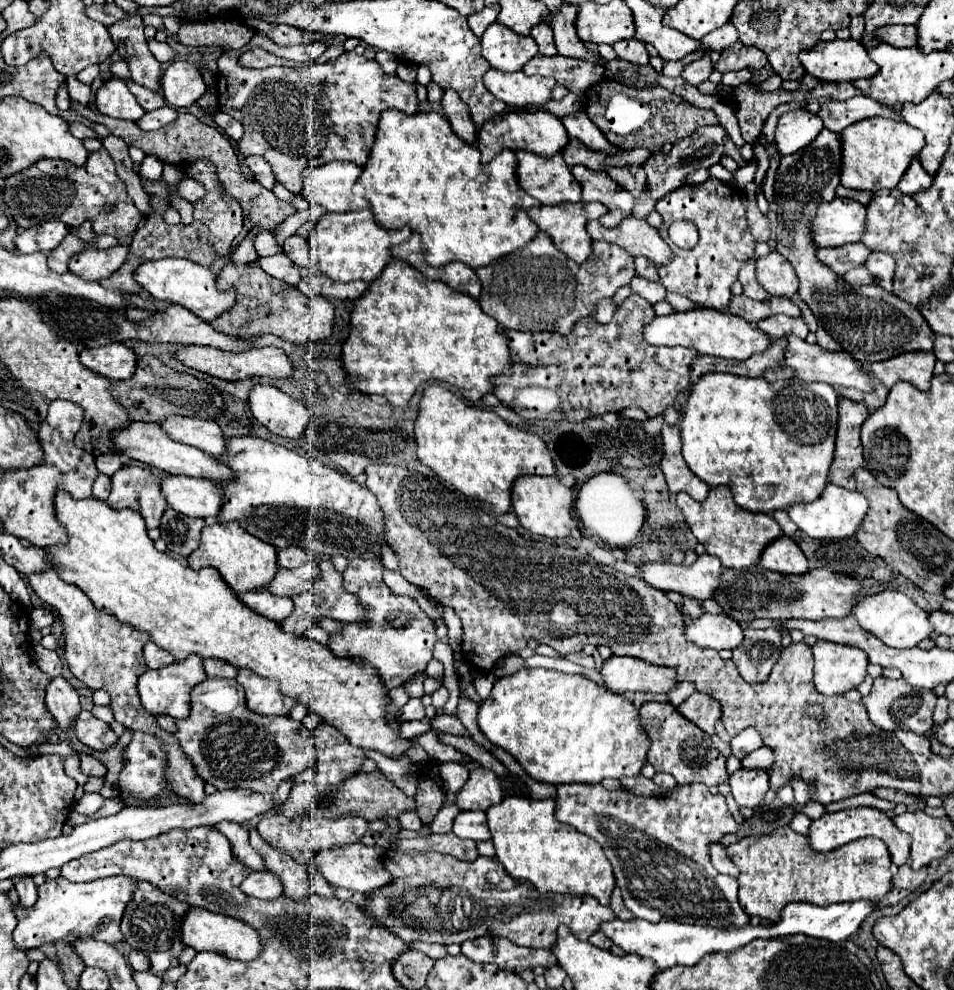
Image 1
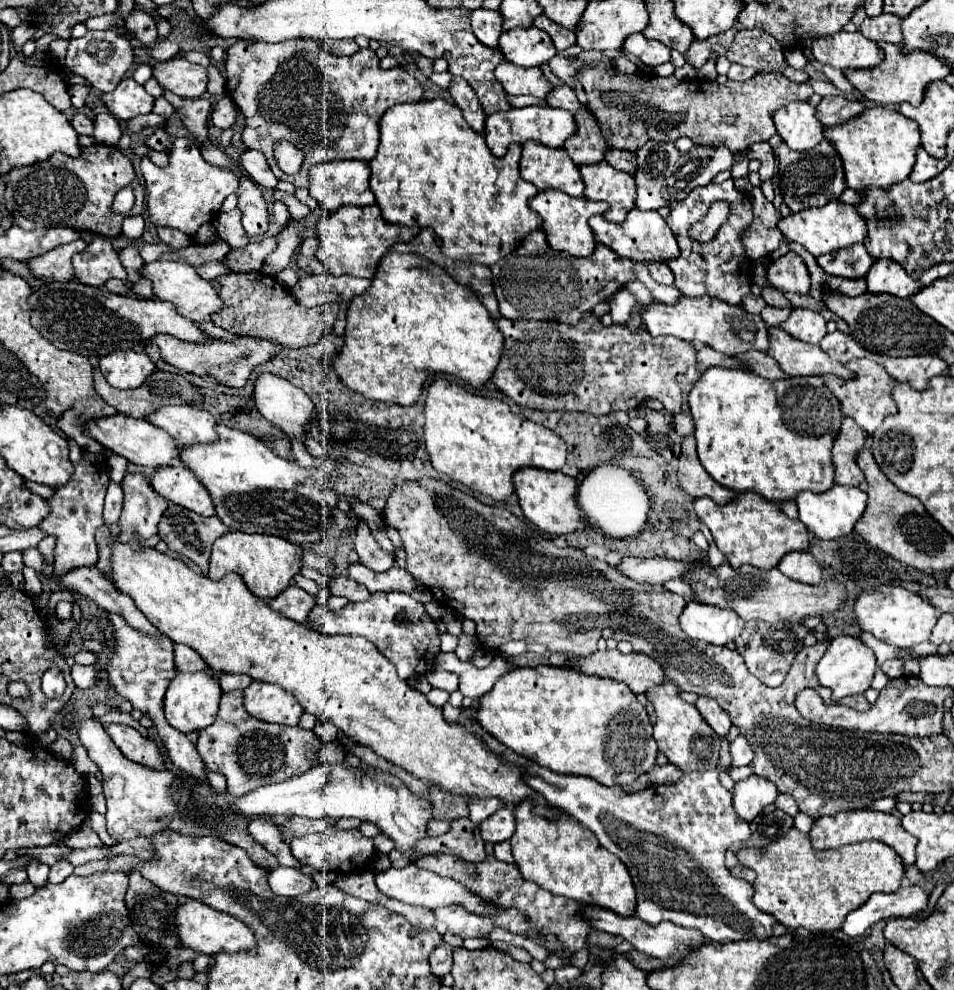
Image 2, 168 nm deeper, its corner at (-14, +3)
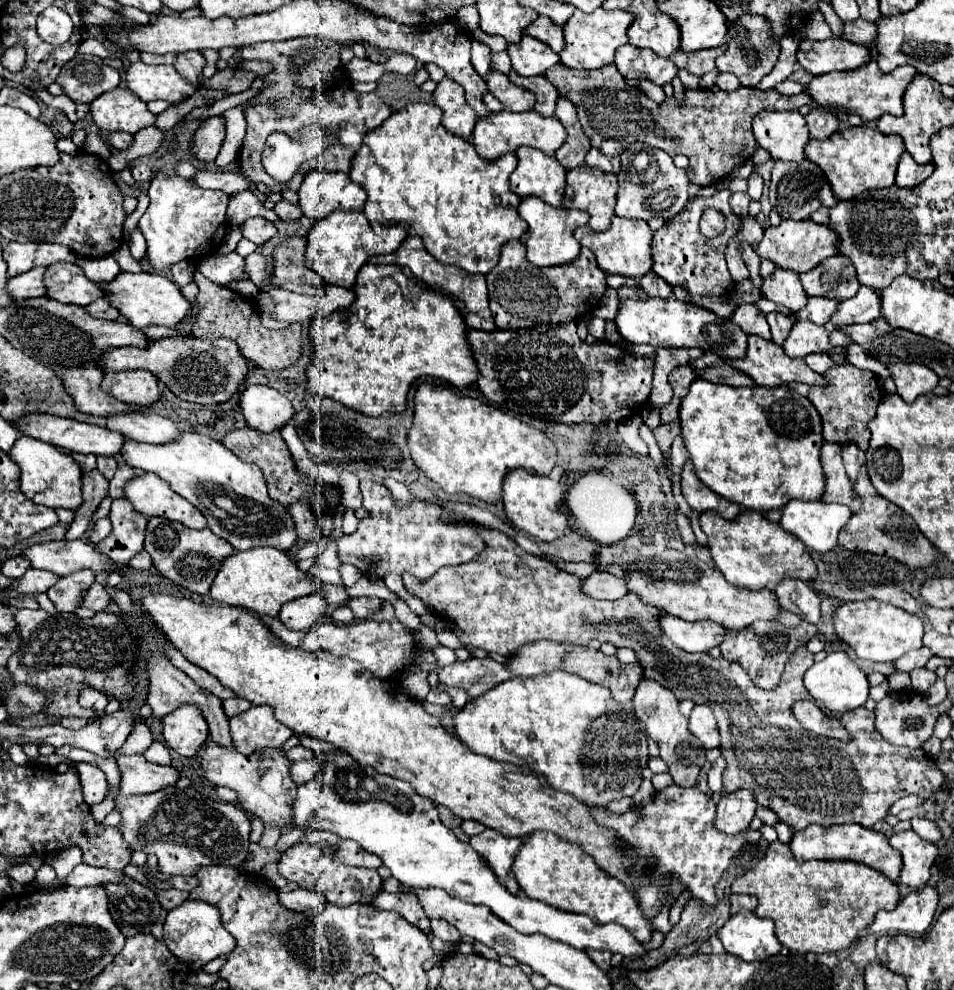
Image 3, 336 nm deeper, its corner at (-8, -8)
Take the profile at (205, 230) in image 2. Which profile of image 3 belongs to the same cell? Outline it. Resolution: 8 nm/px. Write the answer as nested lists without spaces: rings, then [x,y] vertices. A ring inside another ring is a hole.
[[[196,268],[196,285],[200,287],[200,293],[196,297],[198,305],[198,315],[192,317],[192,335],[200,339],[232,339],[238,343],[238,351],[242,353],[244,359],[252,361],[256,367],[268,369],[268,371],[278,371],[290,367],[298,357],[302,349],[302,333],[300,333],[300,323],[292,323],[284,331],[272,331],[266,329],[260,323],[260,315],[254,307],[252,299],[246,299],[238,293],[232,293],[212,281],[208,281],[204,275],[198,273]]]

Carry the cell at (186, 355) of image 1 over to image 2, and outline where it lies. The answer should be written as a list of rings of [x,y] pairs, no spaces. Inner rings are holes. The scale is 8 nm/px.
[[[160,334],[160,336],[154,336],[150,342],[158,344],[160,356],[168,364],[172,364],[172,366],[176,366],[184,372],[194,372],[194,374],[200,374],[200,376],[212,376],[220,384],[236,386],[236,388],[240,388],[248,382],[248,378],[250,378],[250,374],[256,366],[272,360],[274,356],[278,356],[284,350],[282,344],[274,344],[270,340],[260,340],[260,338],[248,338],[248,336],[240,336],[234,342],[214,340],[214,342],[208,342],[208,344],[192,344],[192,342],[184,342],[184,340]]]

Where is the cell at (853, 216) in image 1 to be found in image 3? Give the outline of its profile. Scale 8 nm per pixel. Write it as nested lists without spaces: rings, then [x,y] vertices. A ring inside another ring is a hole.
[[[782,221],[778,227],[766,227],[764,237],[760,243],[754,243],[752,249],[760,259],[772,261],[780,269],[792,269],[796,273],[810,271],[818,263],[822,263],[826,257],[836,255],[836,233],[828,229],[828,225],[818,225],[812,221]]]

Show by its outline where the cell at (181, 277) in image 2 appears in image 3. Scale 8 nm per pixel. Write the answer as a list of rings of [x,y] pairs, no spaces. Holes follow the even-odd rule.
[[[118,273],[108,283],[98,283],[106,293],[106,299],[112,307],[120,311],[134,327],[142,329],[148,325],[164,325],[172,327],[180,323],[186,315],[190,315],[190,303],[184,299],[180,289],[166,277],[154,273]]]

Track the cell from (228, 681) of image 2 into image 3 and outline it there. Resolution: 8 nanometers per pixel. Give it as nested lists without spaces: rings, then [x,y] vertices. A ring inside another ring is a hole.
[[[240,697],[226,699],[222,705],[224,705],[224,711],[226,711],[226,715],[228,715],[228,717],[240,715],[240,713],[244,713],[244,711],[248,711],[248,709],[252,707],[252,703],[250,703],[250,701],[244,701],[244,699],[240,699]]]

